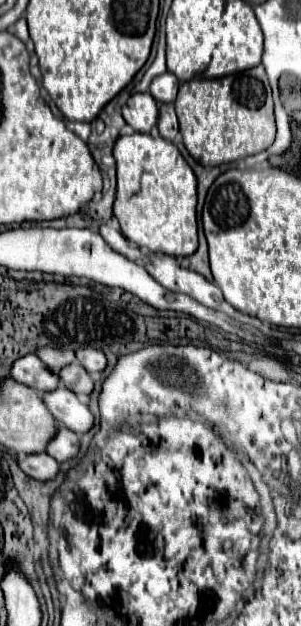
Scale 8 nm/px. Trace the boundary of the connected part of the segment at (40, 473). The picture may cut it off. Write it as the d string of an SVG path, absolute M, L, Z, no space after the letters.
M47 453L29 455L19 461L19 467L37 481L51 481L59 473L59 463Z

